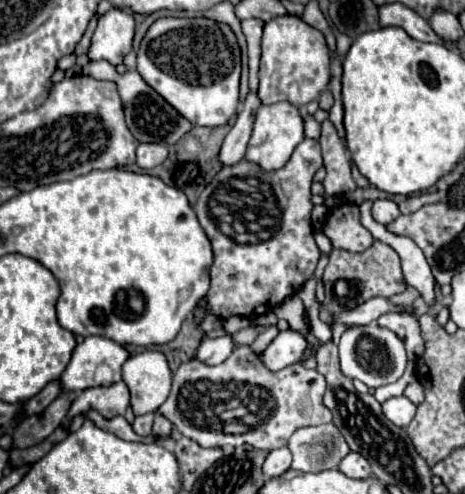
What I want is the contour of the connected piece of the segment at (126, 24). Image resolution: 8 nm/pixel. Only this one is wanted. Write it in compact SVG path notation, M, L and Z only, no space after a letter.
M110 9L98 19L96 31L90 41L90 61L106 59L112 65L120 65L132 49L134 19L122 9Z

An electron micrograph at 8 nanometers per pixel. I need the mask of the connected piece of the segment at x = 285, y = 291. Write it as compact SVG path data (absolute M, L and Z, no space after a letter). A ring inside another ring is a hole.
M304 139L282 169L264 171L256 163L242 159L236 165L224 167L202 191L194 203L194 211L212 243L214 263L210 267L212 285L206 303L196 307L192 313L194 325L198 325L206 315L216 315L222 321L234 315L256 319L258 315L270 313L276 303L296 295L314 275L320 251L314 243L310 223L310 211L314 207L310 185L320 167L320 143L314 139ZM218 207L224 207L224 211L242 219L250 233L258 227L260 241L256 245L240 245L226 237L218 229L218 219L210 213L210 209Z

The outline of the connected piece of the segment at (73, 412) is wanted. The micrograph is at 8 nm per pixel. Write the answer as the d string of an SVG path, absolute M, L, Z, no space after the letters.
M118 381L110 387L94 387L94 389L82 391L74 399L74 403L66 415L66 421L72 421L76 415L86 413L88 409L98 411L106 419L112 419L116 415L124 415L128 405L130 405L130 393L128 393L128 387L124 381Z

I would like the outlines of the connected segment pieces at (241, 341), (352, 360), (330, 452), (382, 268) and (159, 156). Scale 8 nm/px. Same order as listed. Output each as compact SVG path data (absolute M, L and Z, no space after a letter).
M250 325L250 327L246 327L246 329L238 331L238 333L232 333L230 337L232 337L232 341L234 341L236 345L250 345L250 343L256 339L256 335L258 335L258 329Z
M376 323L362 325L362 327L348 327L340 337L338 353L340 353L342 373L352 379L364 381L368 387L374 387L374 389L380 385L398 381L402 377L402 373L406 369L406 361L408 361L404 343L400 343L400 339L396 339L396 335L392 335L392 331L388 331Z
M334 423L298 429L290 437L288 449L294 457L292 469L308 473L336 469L342 457L350 453L346 439Z
M374 241L372 247L368 247L362 253L334 249L324 269L324 285L326 285L326 299L322 303L322 311L336 315L354 309L372 297L392 297L406 289L406 281L400 269L400 257L390 245L382 241Z
M140 143L136 149L136 163L142 169L152 169L164 163L168 149L162 143Z

